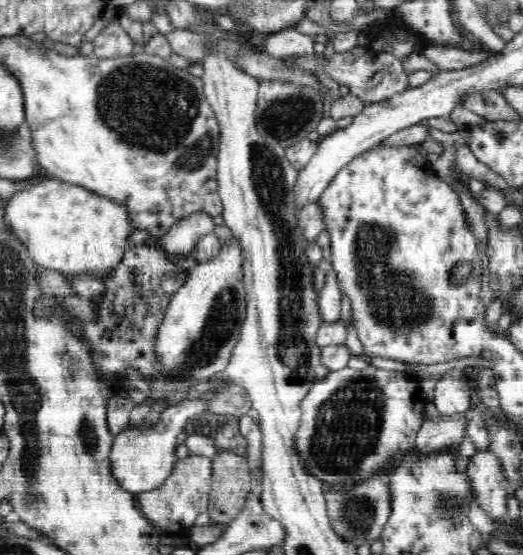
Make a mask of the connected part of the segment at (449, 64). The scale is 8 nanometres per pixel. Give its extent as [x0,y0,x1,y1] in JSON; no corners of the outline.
[420,46,490,71]

